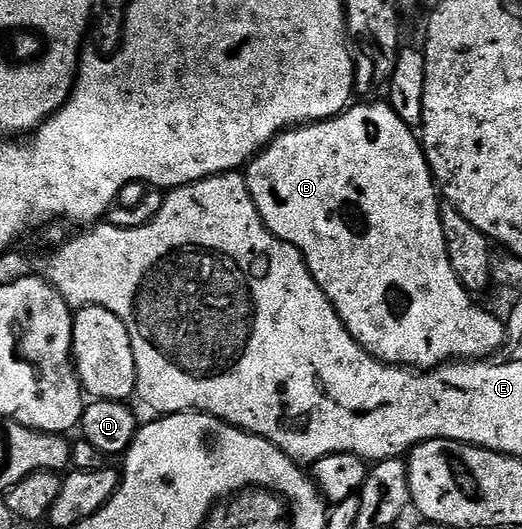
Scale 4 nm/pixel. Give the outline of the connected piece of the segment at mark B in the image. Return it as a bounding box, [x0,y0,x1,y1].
[246,102,506,370]

